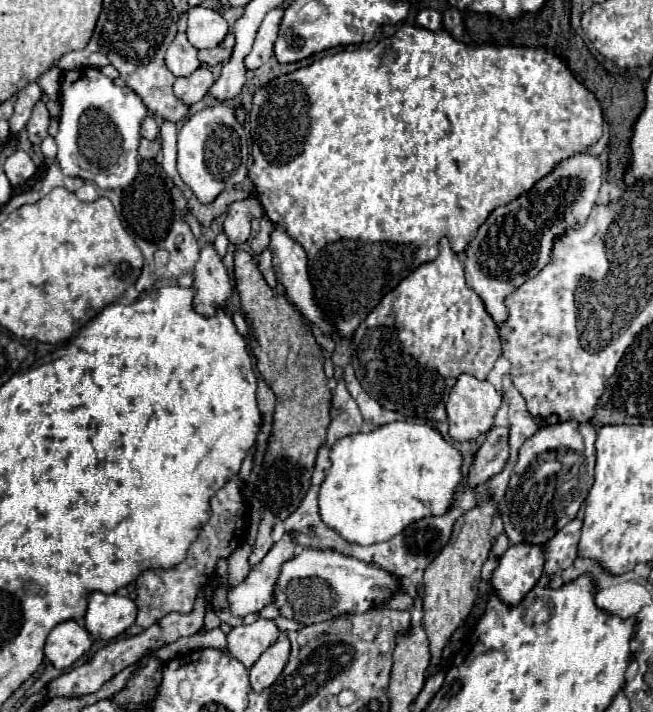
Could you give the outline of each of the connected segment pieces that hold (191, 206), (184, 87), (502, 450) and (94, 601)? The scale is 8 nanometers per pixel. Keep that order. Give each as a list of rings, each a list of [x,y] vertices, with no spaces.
[[[238,188],[230,190],[230,194],[228,194],[228,190],[224,190],[224,194],[220,194],[212,204],[202,204],[202,202],[198,202],[198,200],[192,196],[192,198],[188,200],[188,210],[192,212],[192,216],[194,216],[202,226],[210,226],[220,214],[226,212],[228,204],[232,204],[232,202],[236,202],[236,200],[246,200],[246,198],[248,198],[248,190],[238,190]]]
[[[200,66],[198,70],[194,70],[190,76],[182,76],[182,78],[176,78],[174,82],[174,94],[188,106],[200,102],[208,88],[212,86],[214,82],[214,76],[212,72],[208,70],[208,66]]]
[[[498,426],[486,434],[486,440],[478,448],[474,464],[470,468],[470,478],[468,478],[470,486],[478,486],[478,484],[486,482],[488,478],[498,474],[506,466],[506,462],[508,462],[508,432],[510,432],[508,426]]]
[[[92,592],[84,616],[86,630],[100,640],[114,640],[136,620],[136,604],[118,594]]]

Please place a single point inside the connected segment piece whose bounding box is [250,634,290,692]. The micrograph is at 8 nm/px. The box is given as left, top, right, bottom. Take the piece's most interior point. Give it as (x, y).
(271, 663)

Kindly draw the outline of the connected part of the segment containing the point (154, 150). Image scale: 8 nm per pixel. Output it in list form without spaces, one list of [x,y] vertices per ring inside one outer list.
[[[146,138],[140,140],[140,146],[138,146],[140,158],[156,158],[158,152],[160,152],[160,144],[156,140],[146,140]]]

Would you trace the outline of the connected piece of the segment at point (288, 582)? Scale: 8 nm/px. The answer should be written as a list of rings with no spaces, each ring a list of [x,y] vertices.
[[[304,548],[292,560],[284,562],[274,590],[274,604],[282,616],[304,624],[318,624],[344,612],[362,614],[384,602],[398,588],[398,580],[376,564],[348,558],[334,550]]]

